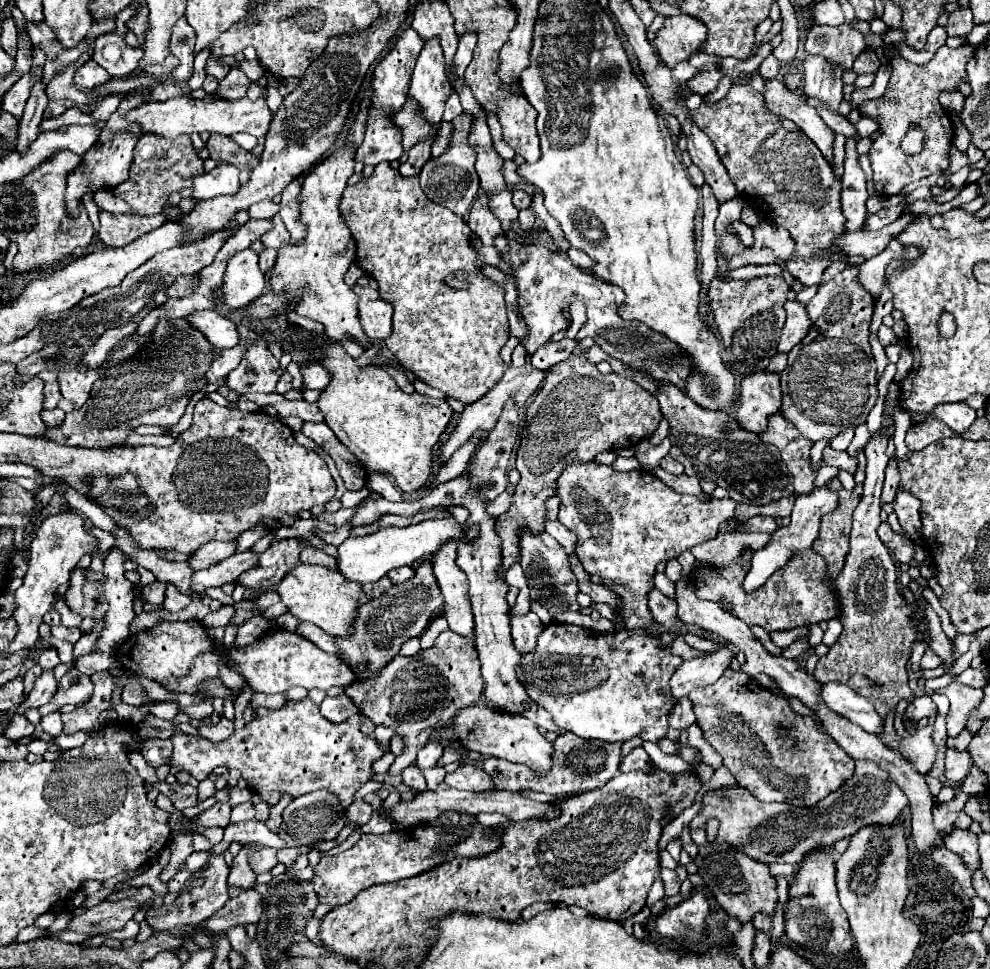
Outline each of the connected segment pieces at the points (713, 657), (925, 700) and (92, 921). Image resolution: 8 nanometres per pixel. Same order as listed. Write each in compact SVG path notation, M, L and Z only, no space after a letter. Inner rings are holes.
M722 645L720 649L716 649L708 655L694 657L692 661L684 661L670 679L672 697L680 699L696 687L716 683L720 679L720 675L730 667L732 659L736 659L734 651L728 649L726 645Z
M930 695L914 697L914 699L908 703L908 709L906 709L906 715L908 715L916 725L928 721L934 713L936 713L936 703L930 699Z
M145 885L140 887L138 895L132 899L124 899L118 903L102 901L100 905L74 917L68 929L76 933L110 933L122 929L150 897L152 889Z

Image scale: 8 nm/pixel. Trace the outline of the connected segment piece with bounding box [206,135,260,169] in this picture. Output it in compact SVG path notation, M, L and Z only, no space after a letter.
M210 135L208 139L208 153L214 161L228 161L230 165L236 165L238 169L252 169L258 165L258 157L254 157L252 153L248 155L248 151L244 151L242 147L238 147L230 137L220 137L220 135Z

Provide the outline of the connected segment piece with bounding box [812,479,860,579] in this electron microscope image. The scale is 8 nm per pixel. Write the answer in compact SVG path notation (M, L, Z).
M838 479L830 481L830 489L840 493L840 507L834 513L822 517L820 535L814 541L812 549L824 557L828 563L828 575L836 579L844 567L844 557L848 555L848 533L852 527L852 513L860 501L856 493L850 493L842 487Z

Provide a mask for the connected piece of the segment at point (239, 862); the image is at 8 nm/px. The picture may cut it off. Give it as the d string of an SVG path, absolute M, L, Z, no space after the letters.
M248 843L240 849L240 853L234 857L234 865L230 869L230 875L228 875L228 883L230 885L238 885L238 887L252 887L254 881L256 881L256 875L252 873L250 869L250 863L248 863L248 853L250 851L256 851L260 849L260 845L256 843Z

